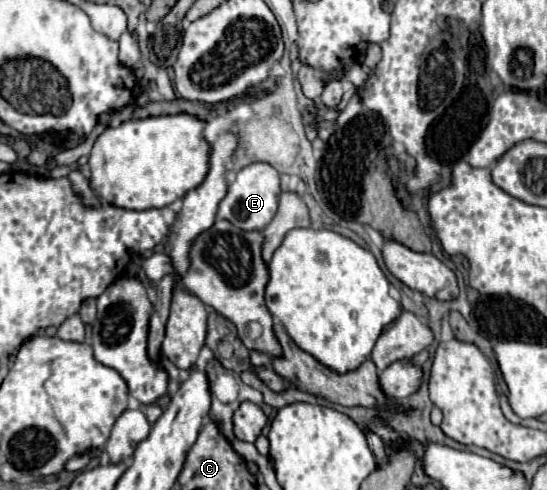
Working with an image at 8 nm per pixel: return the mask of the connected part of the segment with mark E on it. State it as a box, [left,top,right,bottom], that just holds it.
[217,163,281,231]

